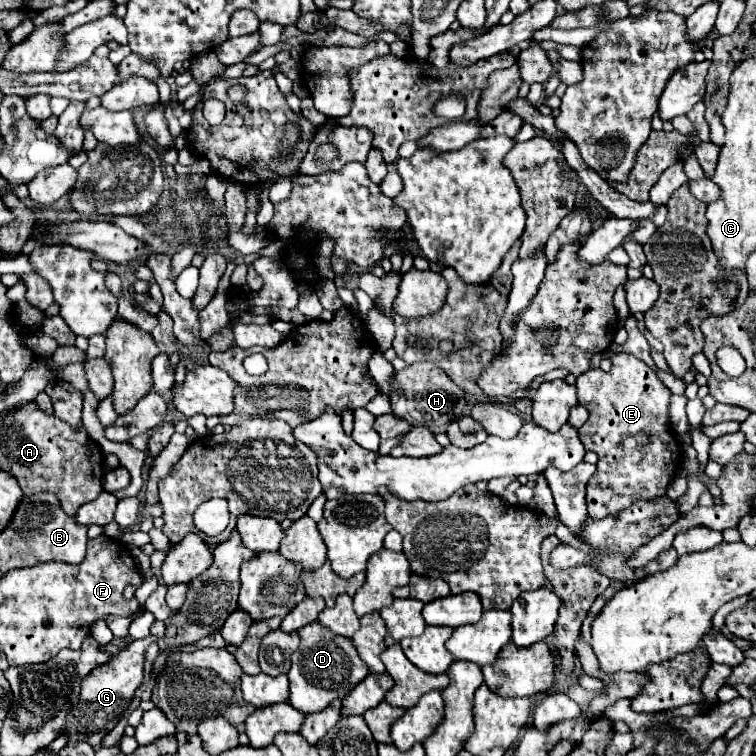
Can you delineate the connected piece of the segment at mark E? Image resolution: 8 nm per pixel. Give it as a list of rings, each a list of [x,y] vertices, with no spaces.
[[[616,352],[610,356],[610,360],[612,360],[610,372],[602,372],[600,368],[588,370],[576,380],[578,400],[590,412],[590,418],[584,422],[578,434],[584,448],[598,454],[598,470],[590,478],[586,488],[590,518],[606,518],[614,512],[620,512],[622,508],[628,508],[638,500],[654,500],[658,496],[664,496],[666,486],[678,474],[678,458],[682,456],[680,442],[672,434],[668,420],[670,390],[658,380],[654,370],[636,356],[628,352]]]

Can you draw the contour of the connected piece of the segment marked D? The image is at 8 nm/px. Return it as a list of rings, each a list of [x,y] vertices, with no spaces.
[[[312,622],[298,630],[300,646],[292,656],[292,668],[288,672],[290,678],[290,704],[308,714],[320,712],[330,704],[330,700],[342,700],[362,678],[368,674],[366,664],[356,654],[356,648],[350,638],[342,638],[340,634],[328,630],[326,626]]]

